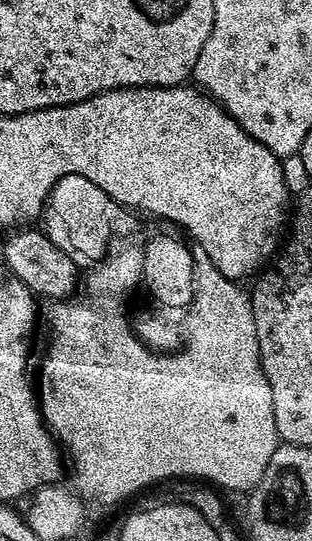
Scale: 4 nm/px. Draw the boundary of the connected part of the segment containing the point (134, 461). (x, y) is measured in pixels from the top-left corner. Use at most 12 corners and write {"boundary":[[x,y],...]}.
{"boundary":[[128,244],[52,300],[38,405],[92,502],[259,484],[245,287],[164,314]]}

